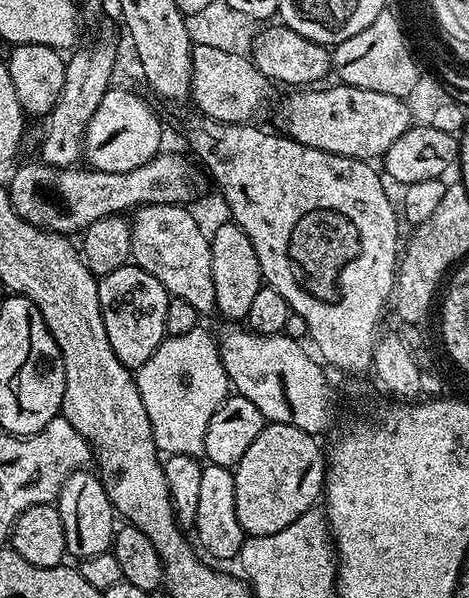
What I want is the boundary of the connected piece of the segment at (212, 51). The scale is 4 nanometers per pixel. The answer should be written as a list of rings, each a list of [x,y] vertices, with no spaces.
[[[206,44],[193,45],[193,73],[189,95],[191,104],[202,116],[224,124],[247,124],[256,121],[257,115],[269,100],[271,81],[266,78],[248,55],[219,50]]]

